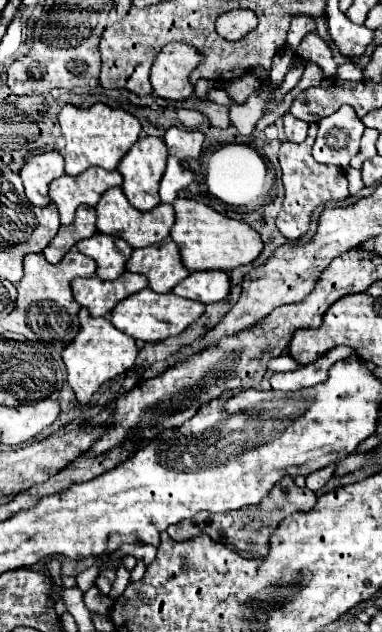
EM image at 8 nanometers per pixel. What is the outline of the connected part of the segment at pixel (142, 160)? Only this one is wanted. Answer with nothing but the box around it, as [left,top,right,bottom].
[118,138,166,210]

